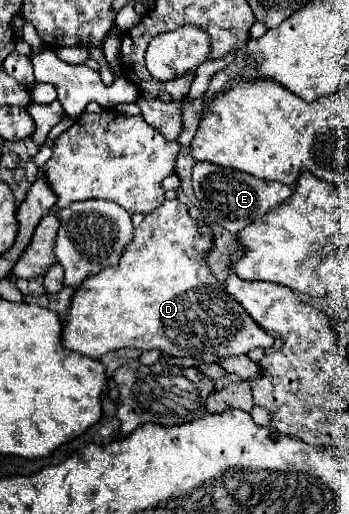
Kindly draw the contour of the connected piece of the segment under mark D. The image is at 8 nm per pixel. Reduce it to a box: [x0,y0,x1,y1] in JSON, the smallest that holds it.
[62,200,274,364]

